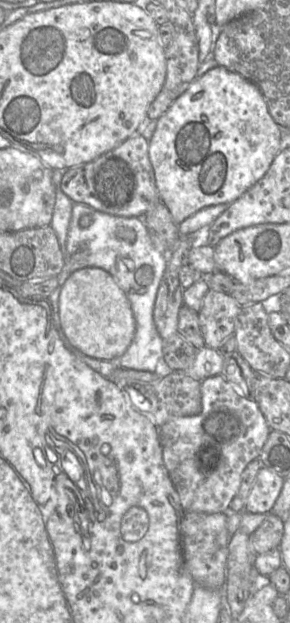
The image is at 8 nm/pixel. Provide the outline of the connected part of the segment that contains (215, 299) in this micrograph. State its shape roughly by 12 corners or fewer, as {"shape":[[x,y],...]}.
{"shape":[[210,289],[198,312],[207,347],[219,349],[235,332],[242,306]]}

